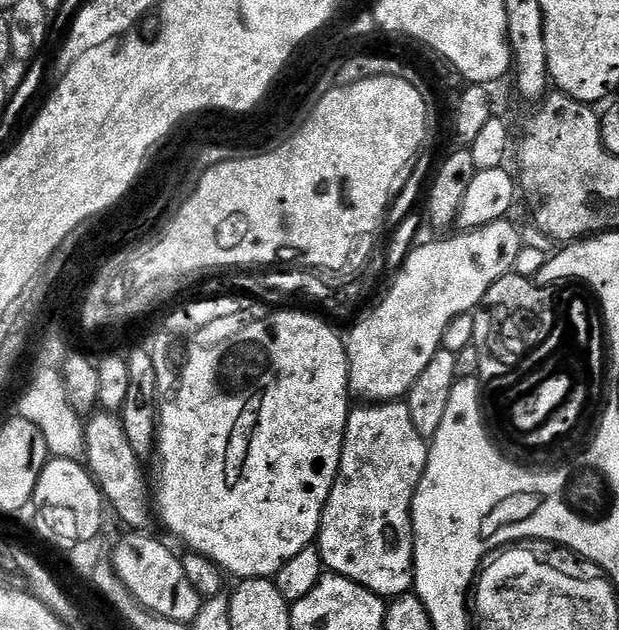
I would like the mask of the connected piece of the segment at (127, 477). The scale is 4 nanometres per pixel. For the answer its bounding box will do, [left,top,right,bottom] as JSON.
[84,411,151,531]

